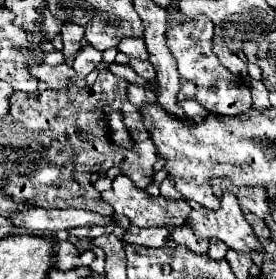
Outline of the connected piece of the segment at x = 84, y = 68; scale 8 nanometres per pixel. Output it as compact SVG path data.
M88 43L88 45L84 45L84 47L78 51L72 67L76 69L76 73L78 73L80 77L86 77L88 73L92 73L92 71L98 67L100 61L102 61L102 51L94 49L94 47Z

